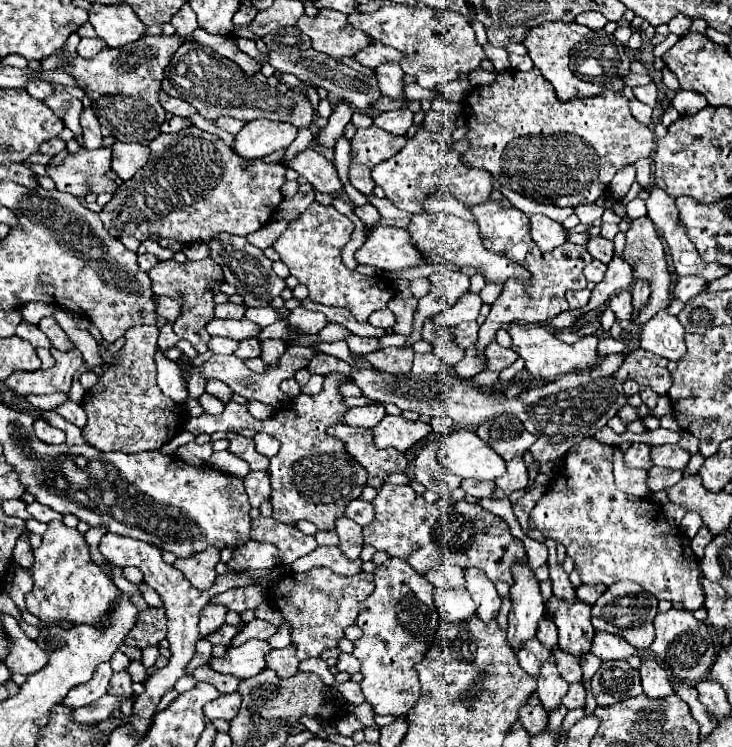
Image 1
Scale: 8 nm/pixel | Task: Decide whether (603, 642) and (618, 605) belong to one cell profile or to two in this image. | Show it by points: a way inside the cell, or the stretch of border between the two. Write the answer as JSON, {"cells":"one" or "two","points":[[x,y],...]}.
{"cells":"two","points":[[595,631],[617,634],[624,638],[626,642],[632,644],[632,646],[639,648],[639,651],[643,653]]}

